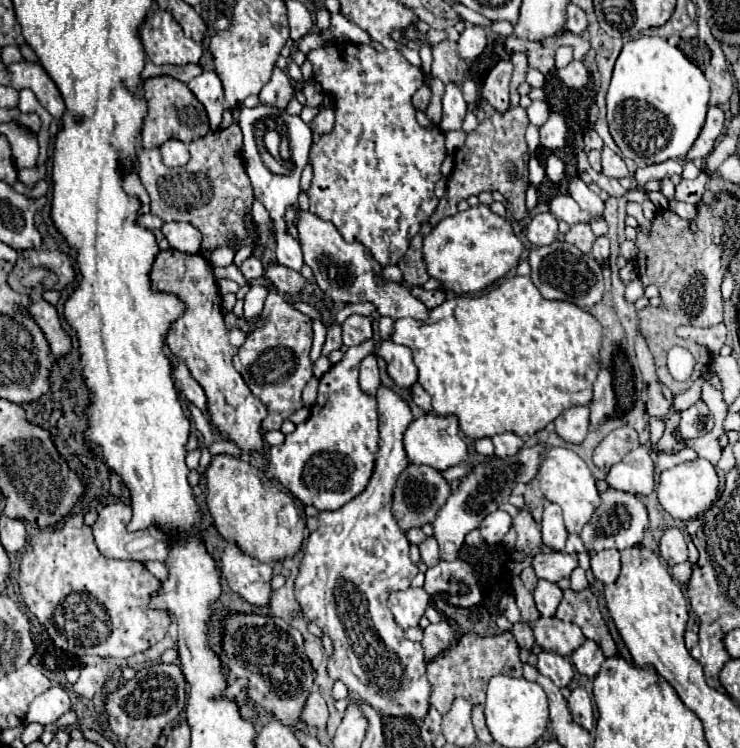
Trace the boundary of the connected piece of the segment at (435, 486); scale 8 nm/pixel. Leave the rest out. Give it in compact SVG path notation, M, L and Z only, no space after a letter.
M408 465L404 473L398 477L396 489L394 489L394 503L392 503L392 513L398 519L400 529L408 531L410 527L422 527L426 523L432 523L432 517L436 515L436 509L444 505L448 499L450 485L446 479L442 479L440 471L426 467L426 465Z

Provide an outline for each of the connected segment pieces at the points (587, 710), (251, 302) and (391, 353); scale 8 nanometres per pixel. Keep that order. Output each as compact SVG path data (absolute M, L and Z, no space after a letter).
M582 687L574 689L572 695L568 697L568 707L578 725L582 725L586 730L594 727L594 709L592 709L592 701L590 701L590 695L586 693L586 689L582 689Z
M250 287L248 293L244 295L244 317L250 325L254 323L254 317L262 313L264 299L266 299L266 287Z
M384 341L380 347L380 357L388 363L386 371L396 385L400 385L402 389L414 387L414 383L418 381L418 369L412 361L408 347L396 345L392 341Z

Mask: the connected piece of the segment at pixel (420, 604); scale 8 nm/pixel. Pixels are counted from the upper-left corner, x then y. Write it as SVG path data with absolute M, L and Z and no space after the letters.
M420 587L420 589L406 589L390 594L387 605L392 611L396 623L406 630L419 625L420 617L424 615L426 607L430 603L430 595Z

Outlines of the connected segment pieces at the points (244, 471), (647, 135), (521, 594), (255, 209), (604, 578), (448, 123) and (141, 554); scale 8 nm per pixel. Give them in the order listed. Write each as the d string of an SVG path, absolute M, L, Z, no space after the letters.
M220 453L212 457L206 469L206 503L218 533L234 541L250 557L272 563L284 557L294 557L304 541L304 521L290 495L264 479L256 467L240 457Z
M638 37L622 47L614 65L612 83L608 87L608 125L610 133L624 157L630 157L638 167L664 163L668 159L684 159L694 141L698 139L706 121L710 87L702 71L690 63L678 47L668 45L662 37Z
M516 577L514 583L512 583L512 589L514 589L514 595L516 595L516 605L520 609L520 615L522 615L522 621L532 625L538 621L540 613L536 609L536 603L534 603L534 597L532 593L522 585L522 581Z
M254 199L254 203L252 203L252 217L254 217L254 221L256 221L258 225L264 225L264 227L266 227L266 225L270 227L270 223L272 223L266 207L264 207L258 199Z
M606 549L604 553L596 553L594 557L590 557L590 567L594 577L604 585L608 585L616 581L620 575L620 553L616 549Z
M448 83L442 97L442 131L460 129L466 117L466 101L462 97L462 89L458 83Z
M122 501L108 503L100 509L98 521L92 525L98 551L110 559L134 559L134 561L160 561L160 563L164 563L164 557L168 557L168 537L164 537L164 533L156 533L156 529L128 533L126 525L130 523L130 517L132 517L132 511L128 509L128 503L122 503Z

